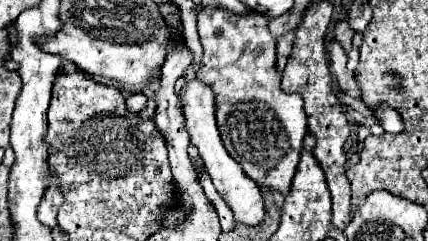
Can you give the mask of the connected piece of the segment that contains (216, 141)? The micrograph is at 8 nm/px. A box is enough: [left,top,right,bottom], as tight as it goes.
[182,65,264,225]

